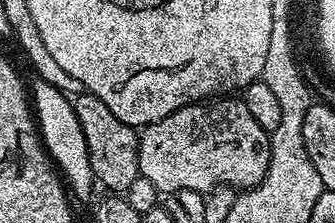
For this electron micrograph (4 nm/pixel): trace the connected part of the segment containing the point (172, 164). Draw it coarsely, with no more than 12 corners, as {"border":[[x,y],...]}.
{"border":[[244,100],[185,106],[139,134],[162,195],[244,192],[271,138]]}

